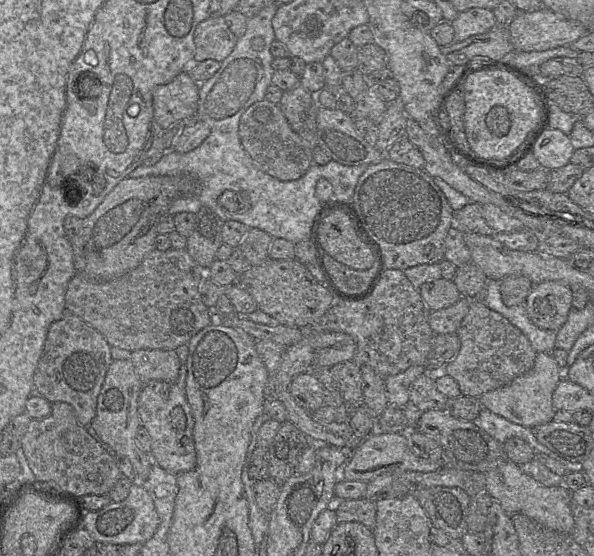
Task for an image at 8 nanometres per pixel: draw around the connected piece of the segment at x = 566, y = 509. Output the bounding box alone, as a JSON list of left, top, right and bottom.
[485,459,574,532]

